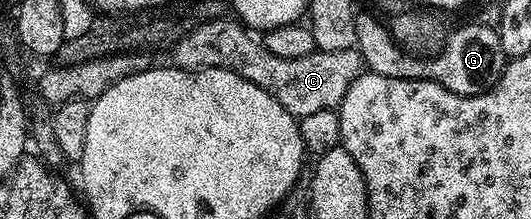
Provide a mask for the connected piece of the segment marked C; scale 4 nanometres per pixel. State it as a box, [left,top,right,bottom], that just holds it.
[169,19,364,119]

